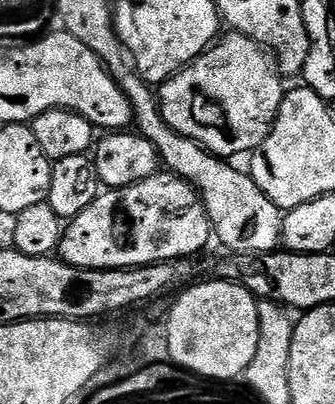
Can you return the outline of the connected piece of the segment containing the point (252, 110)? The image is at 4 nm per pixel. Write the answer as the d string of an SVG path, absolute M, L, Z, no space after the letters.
M243 33L227 34L192 64L162 82L157 94L162 117L176 132L197 141L216 157L234 159L237 153L246 155L257 149L268 136L284 88L283 78L263 46Z

